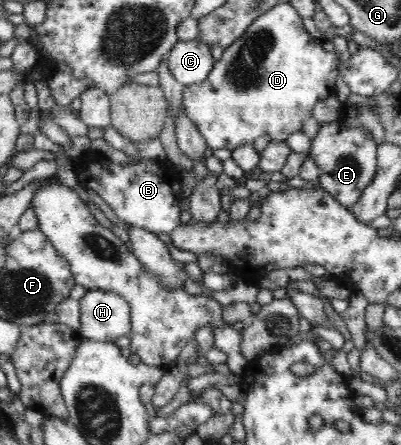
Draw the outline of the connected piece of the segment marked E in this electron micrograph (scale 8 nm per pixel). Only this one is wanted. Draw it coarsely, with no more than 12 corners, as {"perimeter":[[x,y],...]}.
{"perimeter":[[322,124],[309,155],[317,183],[348,209],[378,167],[359,128]]}

